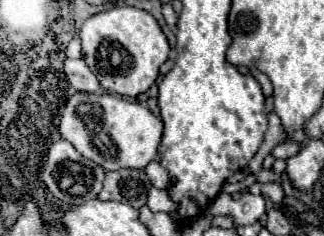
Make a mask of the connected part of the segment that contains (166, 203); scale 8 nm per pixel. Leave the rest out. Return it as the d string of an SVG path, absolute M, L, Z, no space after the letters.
M151 187L149 195L147 195L147 205L153 209L153 211L165 211L165 213L171 213L173 207L177 207L169 195L165 195L161 189L157 187Z

